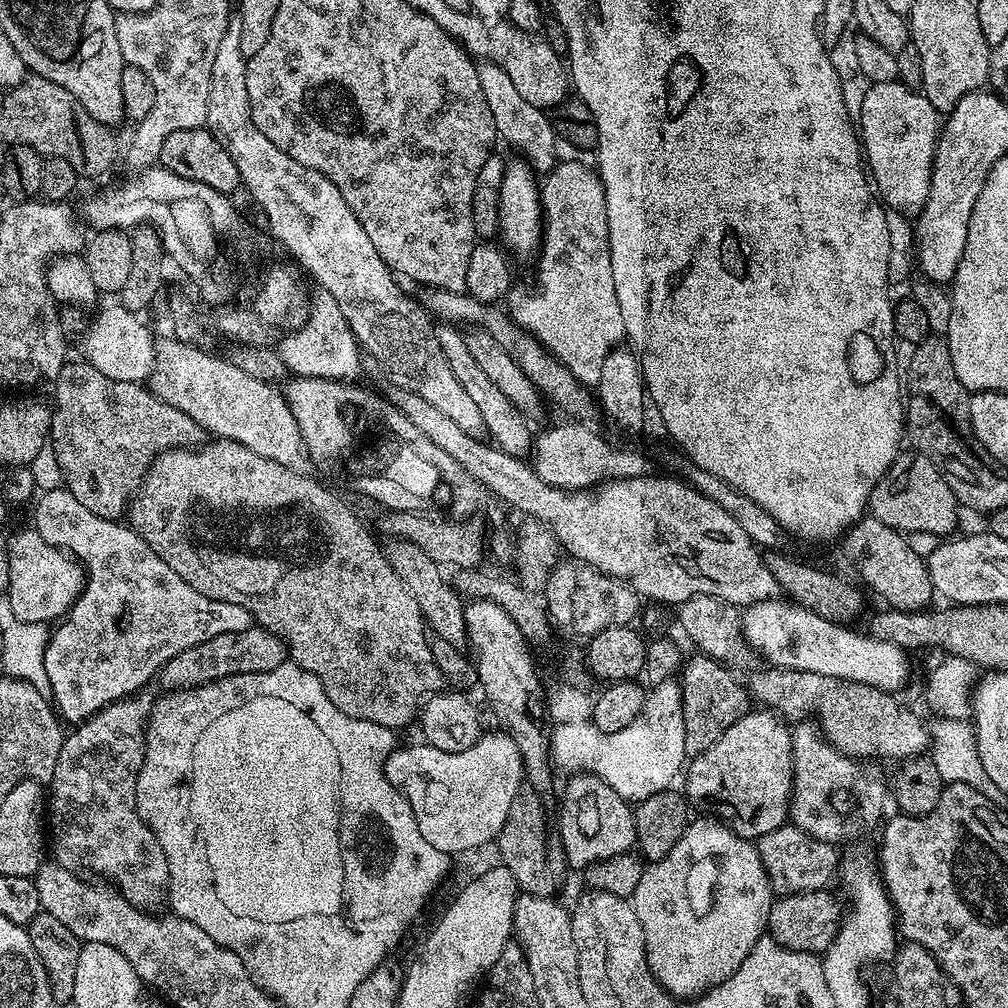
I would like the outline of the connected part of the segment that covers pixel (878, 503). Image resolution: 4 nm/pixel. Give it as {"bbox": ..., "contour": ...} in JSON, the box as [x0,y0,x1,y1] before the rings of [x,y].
{"bbox":[867,450,958,538],"contour":[[[908,450],[897,456],[896,461],[884,471],[868,498],[867,511],[895,532],[929,532],[932,536],[940,536],[936,538],[944,538],[956,524],[956,508],[958,501],[948,477],[934,462],[930,462],[930,458]]]}

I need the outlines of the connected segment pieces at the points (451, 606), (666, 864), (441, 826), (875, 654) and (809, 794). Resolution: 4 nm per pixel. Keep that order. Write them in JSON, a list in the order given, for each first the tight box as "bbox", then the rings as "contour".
[{"bbox":[383,539,468,649],"contour":[[[389,539],[383,545],[384,557],[390,562],[390,566],[394,570],[394,574],[398,574],[398,578],[402,578],[402,582],[406,586],[406,590],[410,590],[410,594],[414,594],[414,602],[418,602],[418,610],[422,610],[424,615],[424,623],[435,635],[446,638],[446,642],[450,642],[450,646],[463,649],[468,644],[468,635],[466,634],[466,622],[464,621],[464,604],[459,592],[451,583],[444,581],[441,565],[430,558],[430,554],[426,554],[426,550],[422,550],[422,546],[418,546],[409,540]]]},{"bbox":[630,814,774,998],"contour":[[[707,814],[689,819],[684,836],[666,854],[643,869],[630,903],[642,922],[646,958],[654,978],[673,998],[695,998],[726,982],[746,954],[765,935],[774,893],[755,843],[730,830],[721,820]]]},{"bbox":[384,731,525,856],"contour":[[[495,731],[483,733],[474,746],[456,752],[438,750],[427,742],[404,747],[401,745],[393,749],[384,763],[387,780],[401,790],[410,802],[423,838],[430,846],[449,856],[480,848],[491,841],[493,843],[509,817],[511,803],[523,787],[525,770],[518,746],[508,733]]]},{"bbox":[741,598,909,693],"contour":[[[777,598],[763,600],[749,605],[742,614],[741,628],[744,632],[745,643],[760,657],[764,656],[771,667],[802,670],[806,673],[823,674],[836,677],[839,680],[850,681],[854,684],[874,686],[883,692],[899,693],[899,689],[908,680],[909,653],[896,643],[875,639],[867,633],[850,630],[843,623],[822,618],[813,611],[806,610],[790,600]]]},{"bbox":[788,722,886,846],"contour":[[[800,722],[792,728],[792,800],[788,804],[788,814],[790,817],[790,823],[794,825],[798,830],[802,830],[806,834],[810,834],[810,838],[818,838],[822,842],[827,844],[834,844],[837,846],[843,845],[843,840],[852,840],[859,832],[864,832],[867,828],[872,828],[876,823],[881,823],[884,812],[884,796],[886,800],[886,780],[884,784],[884,776],[876,768],[867,768],[867,763],[861,762],[859,759],[847,756],[845,752],[840,752],[839,749],[834,747],[824,733],[821,732],[819,724],[815,722]]]}]

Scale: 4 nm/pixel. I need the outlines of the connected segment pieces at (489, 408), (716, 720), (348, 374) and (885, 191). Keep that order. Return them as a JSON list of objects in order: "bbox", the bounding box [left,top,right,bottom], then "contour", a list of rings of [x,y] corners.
[{"bbox":[435,322,534,457],"contour":[[[440,322],[435,325],[435,329],[438,346],[442,346],[442,358],[446,358],[446,366],[450,366],[450,371],[454,378],[458,378],[462,390],[466,390],[467,396],[478,406],[484,431],[489,437],[492,435],[491,443],[511,456],[527,457],[534,447],[534,432],[528,429],[528,424],[524,421],[527,419],[512,405],[510,398],[506,398],[506,394],[502,394],[502,390],[498,390],[494,382],[490,382],[487,374],[478,367],[478,362],[474,362],[470,350],[466,350],[464,335],[457,327]]]},{"bbox":[679,654,750,758],"contour":[[[703,654],[687,657],[679,673],[682,694],[682,715],[685,723],[685,754],[688,758],[702,754],[750,710],[750,696],[743,683],[735,680],[733,673],[719,660]]]},{"bbox":[278,290,362,381],"contour":[[[320,290],[317,293],[310,300],[307,324],[285,335],[288,337],[278,344],[282,362],[293,377],[355,381],[356,375],[362,372],[362,349],[346,322],[346,314],[338,310],[338,302],[334,302],[334,298],[330,298],[326,291]]]},{"bbox":[858,79,942,218],"contour":[[[899,79],[890,82],[878,82],[877,84],[869,84],[866,90],[866,98],[862,101],[862,114],[858,121],[858,135],[862,145],[862,156],[866,161],[867,171],[870,173],[871,183],[874,185],[874,191],[882,201],[885,209],[892,209],[898,214],[915,218],[919,216],[920,211],[926,206],[926,198],[930,198],[930,178],[932,177],[932,163],[934,162],[934,154],[936,153],[936,141],[940,135],[942,127],[942,113],[932,105],[930,98],[924,96],[923,91],[915,88],[907,88],[905,84],[900,83]]]}]

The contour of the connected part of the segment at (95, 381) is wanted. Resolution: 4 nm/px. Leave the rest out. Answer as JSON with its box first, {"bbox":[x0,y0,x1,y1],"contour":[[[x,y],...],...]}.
{"bbox":[50,362,206,521],"contour":[[[86,362],[65,363],[64,369],[54,381],[56,387],[56,406],[51,409],[50,447],[58,458],[58,466],[64,475],[63,487],[68,489],[90,514],[98,514],[107,520],[119,521],[127,513],[129,504],[135,496],[148,467],[156,457],[171,448],[191,448],[205,443],[206,433],[194,418],[182,414],[178,406],[162,402],[144,384],[134,382],[114,382],[106,374],[98,374]]]}

